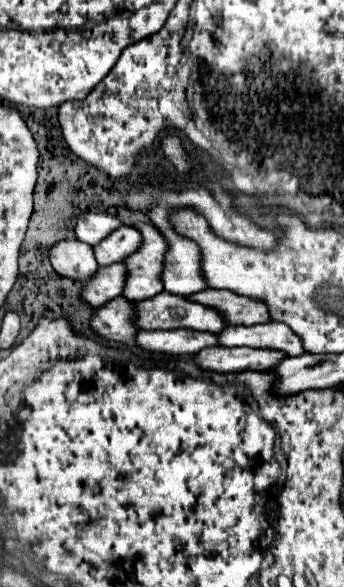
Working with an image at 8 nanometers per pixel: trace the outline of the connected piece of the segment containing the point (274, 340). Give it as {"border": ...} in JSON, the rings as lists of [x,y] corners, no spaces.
{"border":[[[267,322],[255,326],[229,326],[221,334],[221,346],[251,346],[251,348],[277,348],[289,356],[305,352],[303,340],[283,322]]]}

